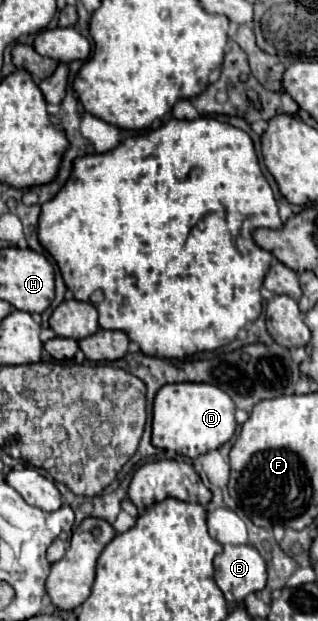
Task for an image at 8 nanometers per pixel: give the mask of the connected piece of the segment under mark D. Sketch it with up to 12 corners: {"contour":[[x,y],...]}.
{"contour":[[208,383],[164,385],[152,445],[196,459],[236,431],[234,401]]}

